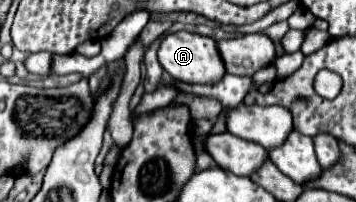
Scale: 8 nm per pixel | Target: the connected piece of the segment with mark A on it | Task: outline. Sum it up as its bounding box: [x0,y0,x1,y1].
[159,31,225,85]

